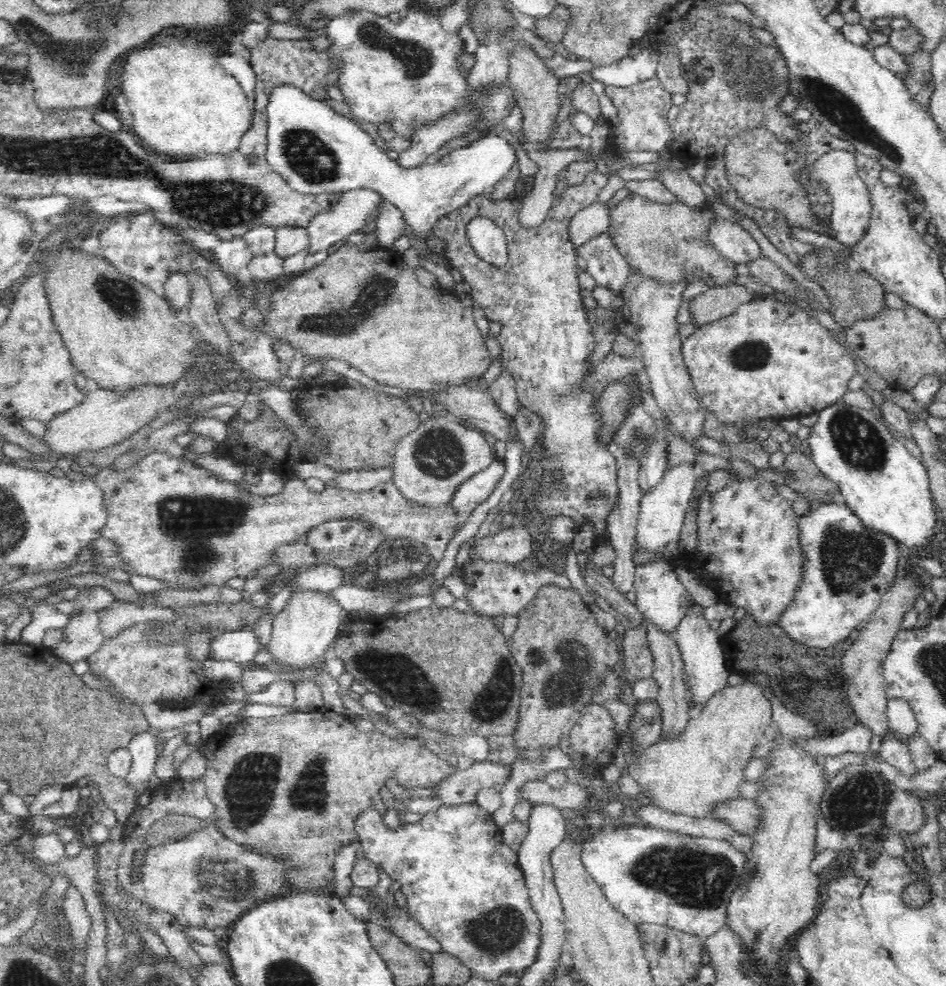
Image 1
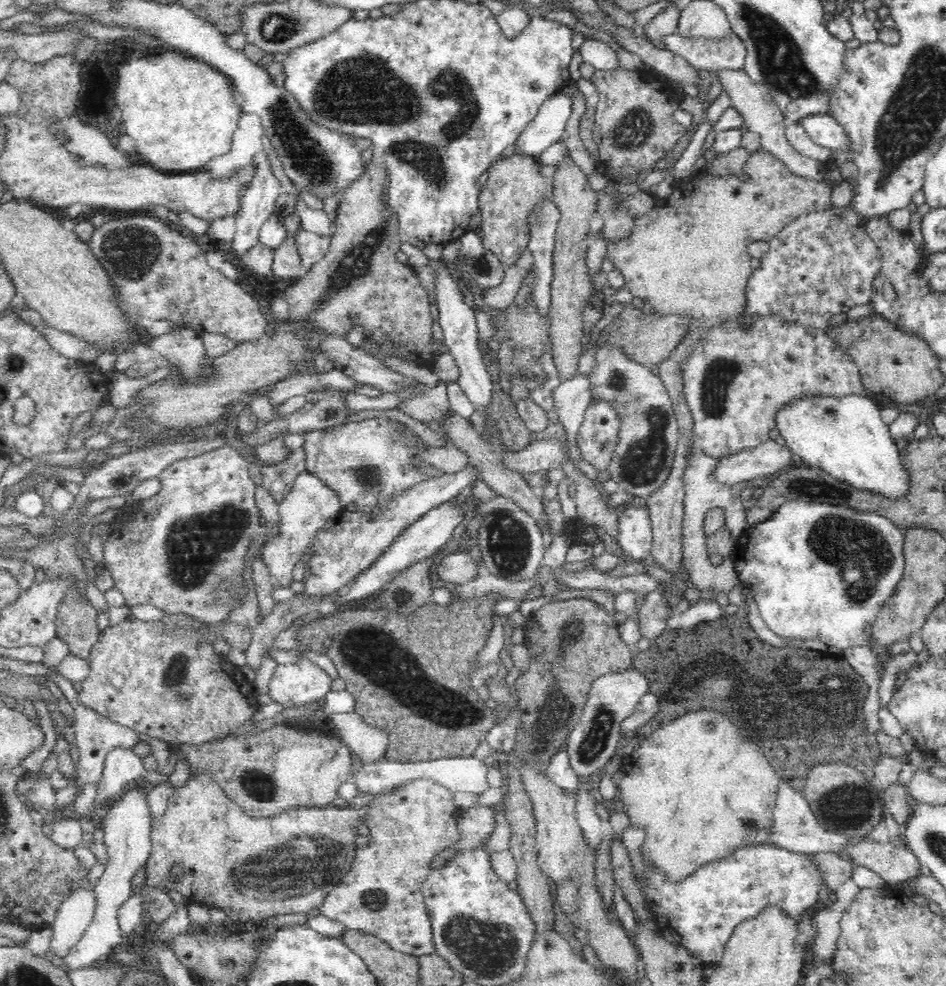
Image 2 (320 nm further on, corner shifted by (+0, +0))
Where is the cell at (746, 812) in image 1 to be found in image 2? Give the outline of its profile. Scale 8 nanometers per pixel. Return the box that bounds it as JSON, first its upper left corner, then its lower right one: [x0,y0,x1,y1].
[844,839,922,886]

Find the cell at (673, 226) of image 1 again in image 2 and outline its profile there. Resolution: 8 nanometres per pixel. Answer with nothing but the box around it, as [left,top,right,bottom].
[607,150,833,594]

